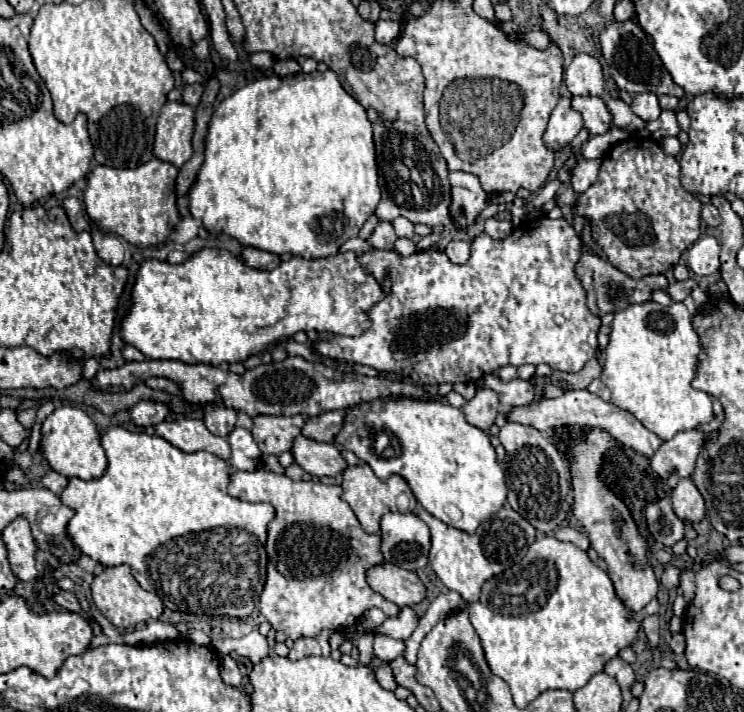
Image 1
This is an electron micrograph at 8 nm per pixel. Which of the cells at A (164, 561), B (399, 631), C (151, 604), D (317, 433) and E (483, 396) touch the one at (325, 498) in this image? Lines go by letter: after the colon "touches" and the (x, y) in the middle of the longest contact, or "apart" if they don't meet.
A: touches (267, 530)
B: touches (396, 614)
C: apart
D: apart
E: apart

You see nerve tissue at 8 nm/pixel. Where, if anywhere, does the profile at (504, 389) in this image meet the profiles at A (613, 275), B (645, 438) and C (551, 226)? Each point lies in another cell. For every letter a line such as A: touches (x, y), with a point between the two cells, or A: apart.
A: apart
B: touches (522, 405)
C: touches (484, 376)

